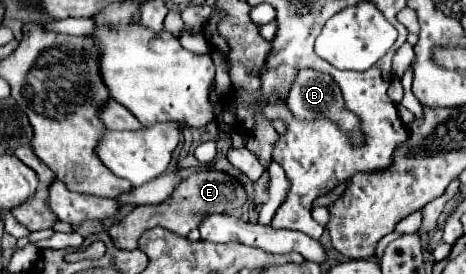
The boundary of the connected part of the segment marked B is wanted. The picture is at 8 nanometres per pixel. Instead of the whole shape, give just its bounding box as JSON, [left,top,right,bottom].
[288,70,362,144]

